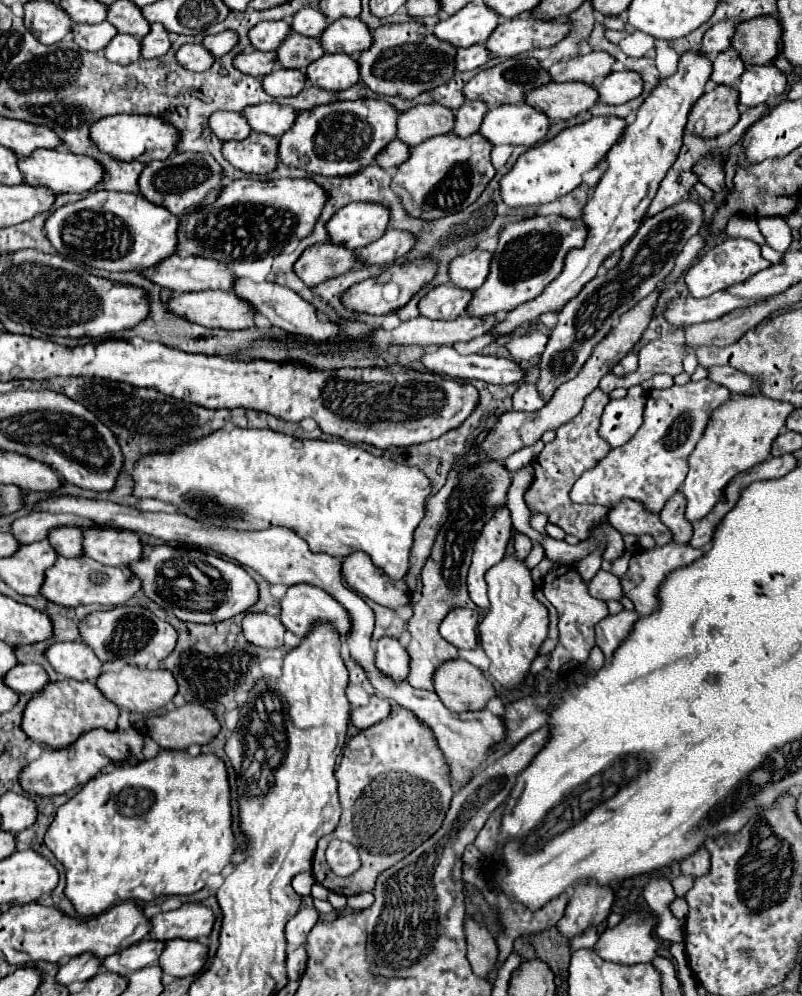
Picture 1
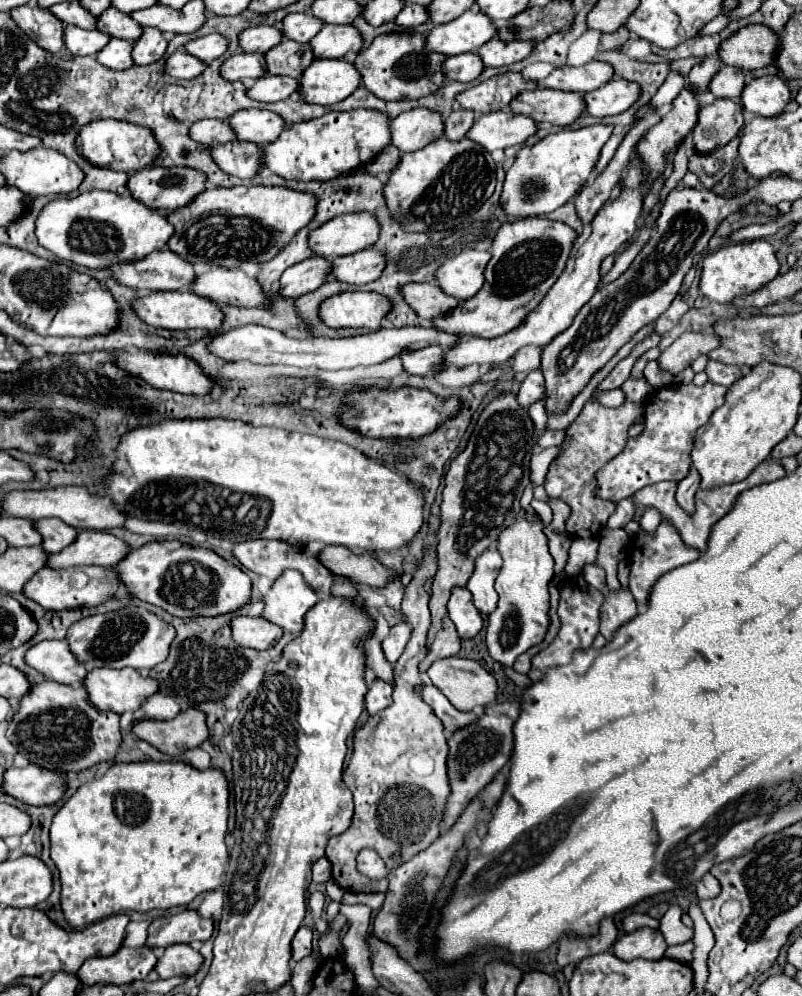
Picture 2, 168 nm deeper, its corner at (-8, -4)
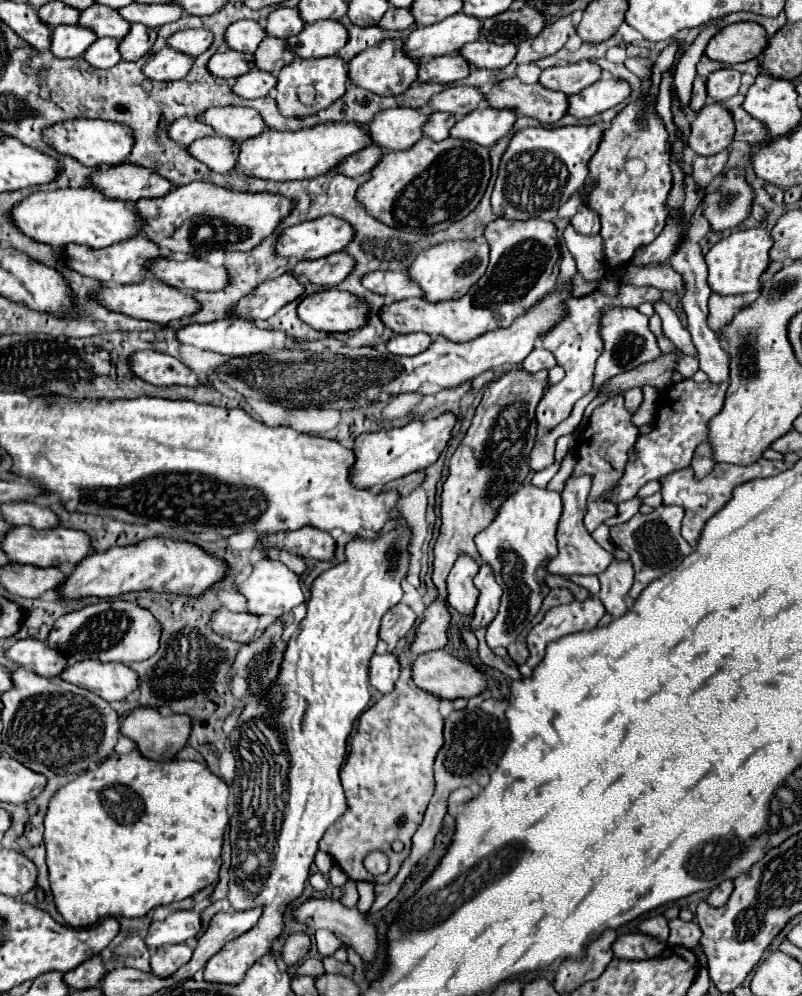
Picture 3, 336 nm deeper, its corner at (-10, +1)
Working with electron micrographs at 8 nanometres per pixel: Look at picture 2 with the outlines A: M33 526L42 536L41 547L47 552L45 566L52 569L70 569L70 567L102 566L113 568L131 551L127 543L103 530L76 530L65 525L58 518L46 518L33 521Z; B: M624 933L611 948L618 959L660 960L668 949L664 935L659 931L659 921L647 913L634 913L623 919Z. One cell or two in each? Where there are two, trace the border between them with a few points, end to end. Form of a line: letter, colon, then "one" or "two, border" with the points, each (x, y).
A: two, border (78, 531), (75, 538), (58, 552), (47, 552)
B: two, border (658, 929), (650, 926), (641, 926), (632, 932), (625, 933)

